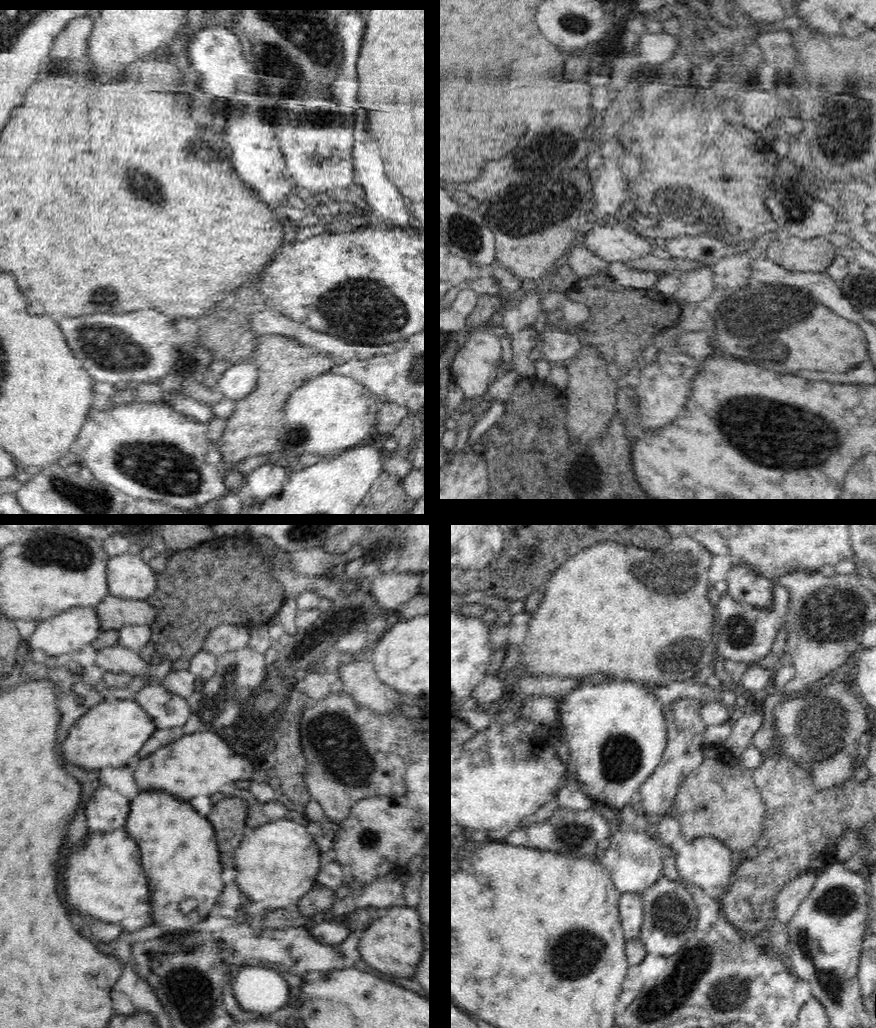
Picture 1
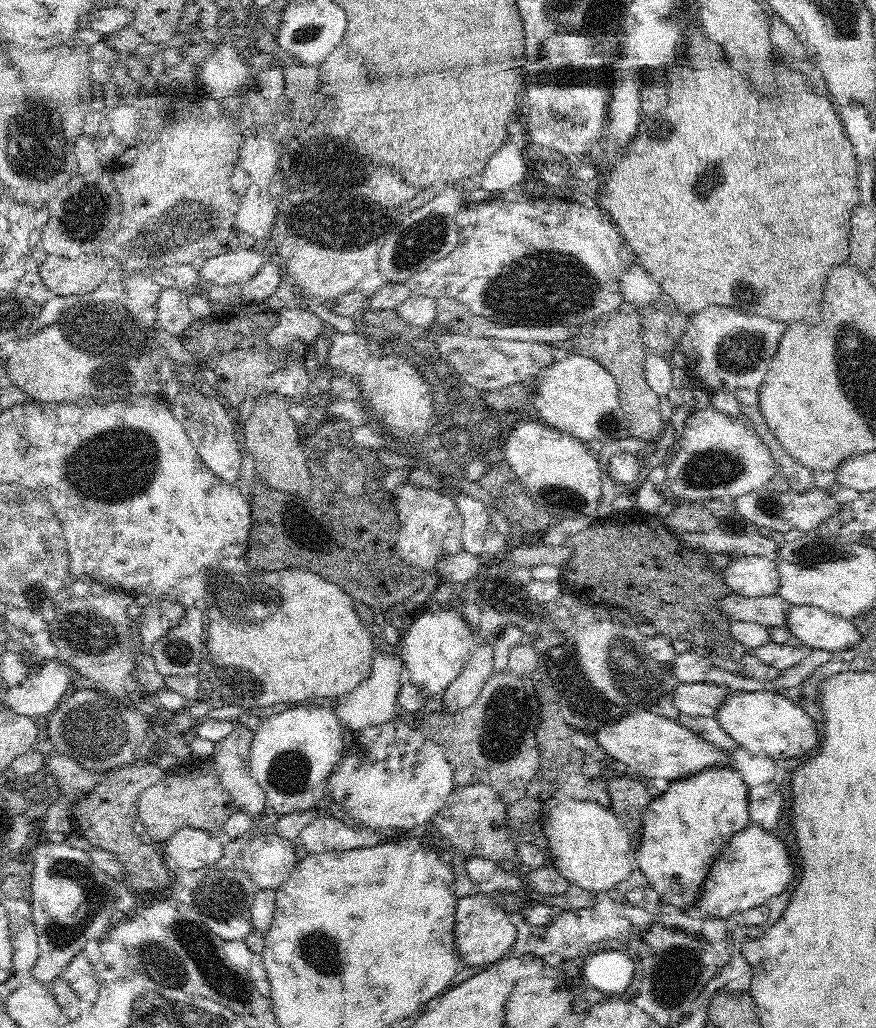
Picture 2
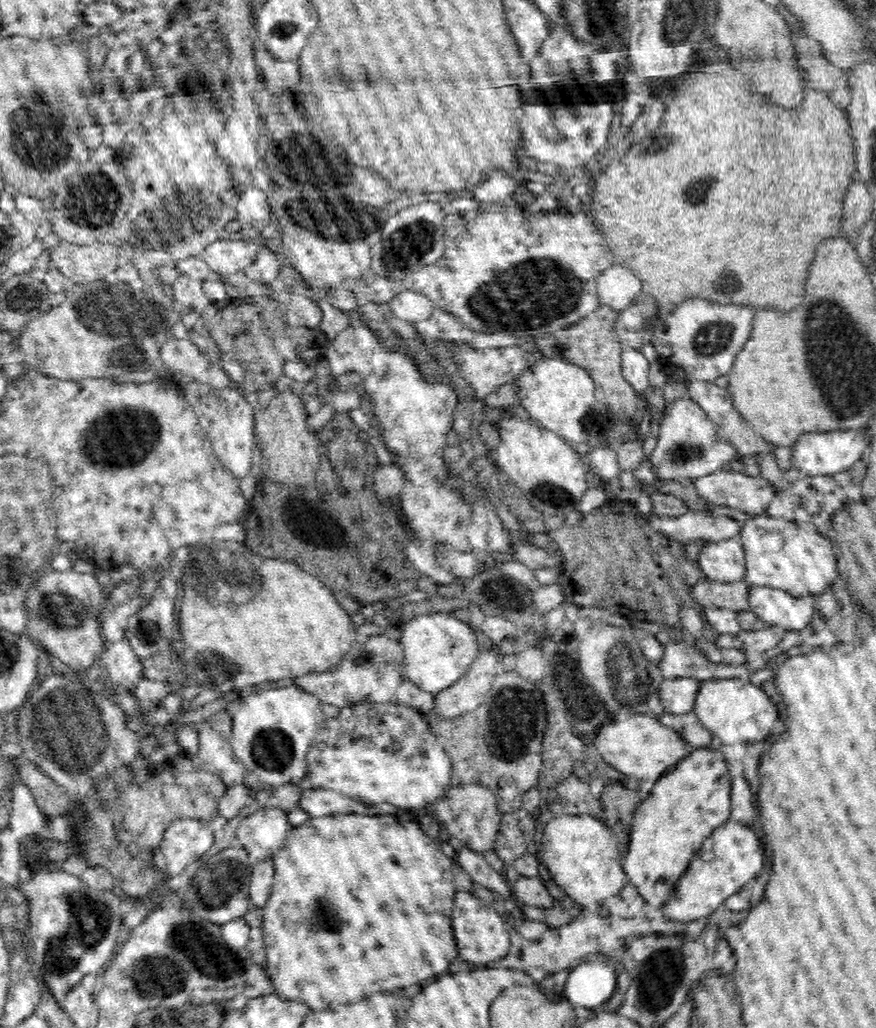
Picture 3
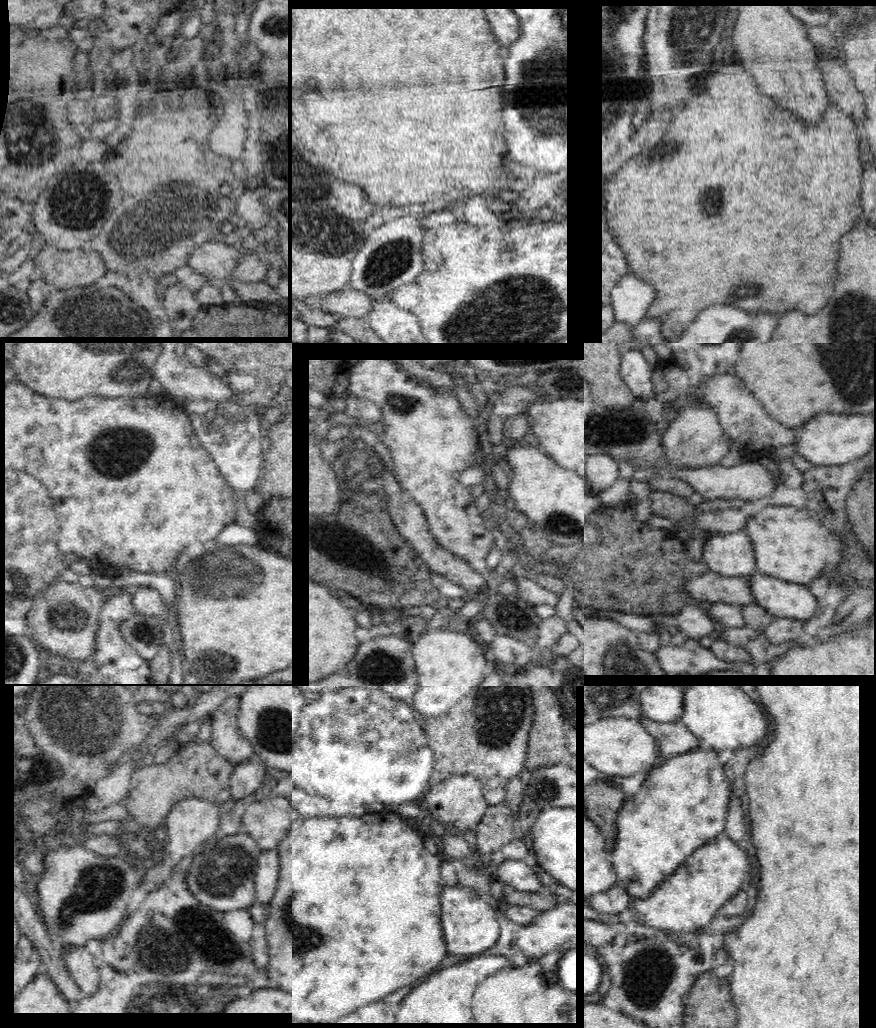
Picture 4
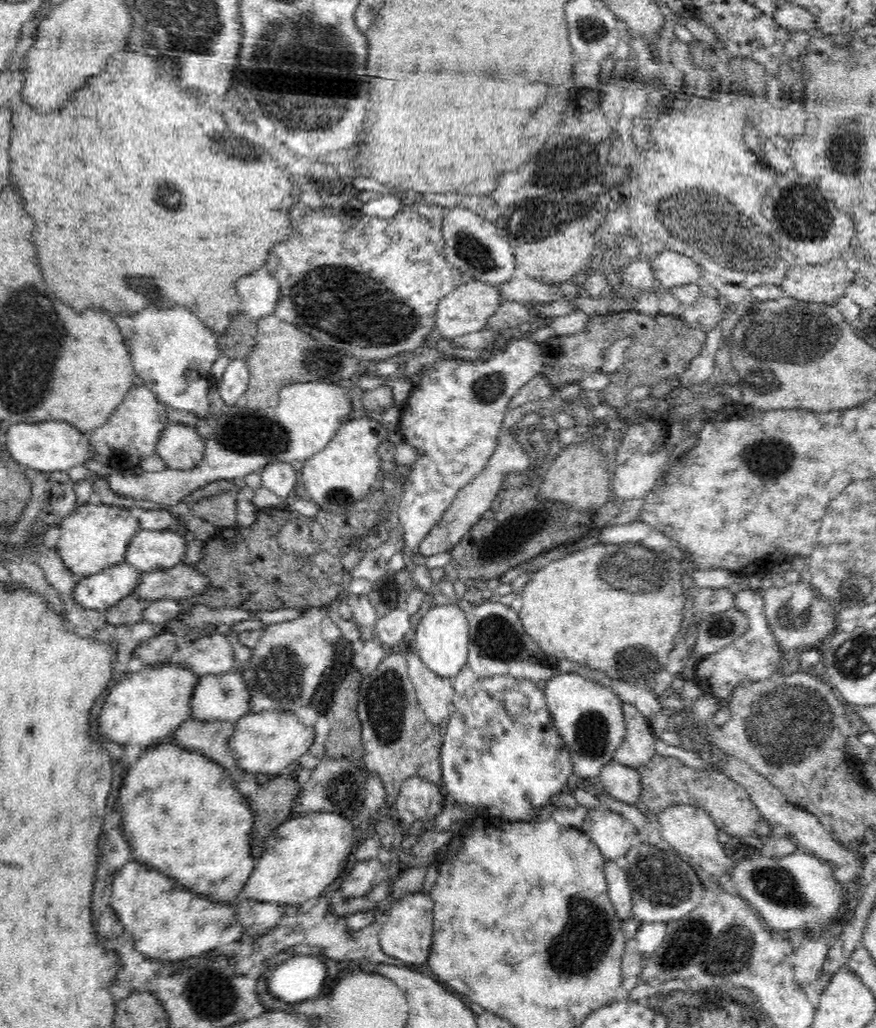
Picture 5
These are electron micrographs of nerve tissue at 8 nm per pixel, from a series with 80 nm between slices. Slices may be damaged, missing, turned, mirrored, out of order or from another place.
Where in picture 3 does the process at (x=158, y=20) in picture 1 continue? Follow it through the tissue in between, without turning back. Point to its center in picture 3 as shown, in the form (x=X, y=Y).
(x=758, y=35)

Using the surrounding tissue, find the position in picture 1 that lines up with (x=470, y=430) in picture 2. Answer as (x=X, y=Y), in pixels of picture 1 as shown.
(x=415, y=443)

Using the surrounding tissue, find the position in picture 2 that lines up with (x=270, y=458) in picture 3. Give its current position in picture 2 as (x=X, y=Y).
(x=264, y=476)

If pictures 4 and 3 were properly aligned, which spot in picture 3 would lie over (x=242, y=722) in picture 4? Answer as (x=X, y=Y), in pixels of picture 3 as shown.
(x=232, y=740)

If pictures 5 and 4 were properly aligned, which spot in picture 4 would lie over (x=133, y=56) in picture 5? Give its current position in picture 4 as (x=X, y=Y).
(x=734, y=74)

